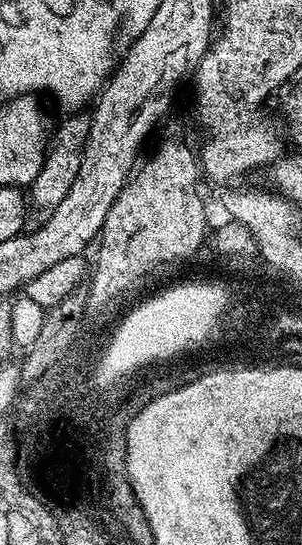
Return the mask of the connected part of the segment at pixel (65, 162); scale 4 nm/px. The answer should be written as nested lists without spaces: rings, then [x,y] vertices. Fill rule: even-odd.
[[[70,113],[65,117],[66,119],[57,127],[56,131],[51,132],[47,140],[45,159],[42,162],[40,173],[37,174],[28,189],[27,212],[22,226],[23,234],[30,234],[42,229],[60,202],[70,192],[71,185],[78,180],[80,157],[85,147],[90,119],[84,113]]]

